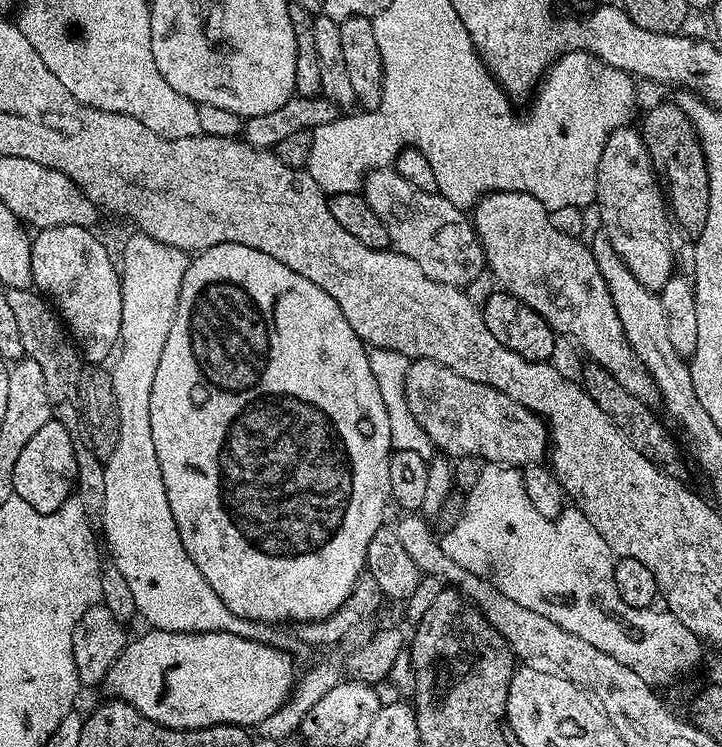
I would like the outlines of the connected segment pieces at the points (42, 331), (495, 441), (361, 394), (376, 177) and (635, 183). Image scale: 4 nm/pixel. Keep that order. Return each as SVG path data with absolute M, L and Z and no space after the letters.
M9 288L6 299L10 301L14 319L18 321L18 335L22 338L25 357L42 366L42 374L46 377L46 394L50 394L52 403L52 415L59 424L66 426L74 442L74 458L78 462L77 499L89 515L97 515L102 511L105 497L104 464L86 446L80 422L77 421L77 411L72 405L75 396L74 378L82 363L81 353L70 339L55 307L39 291L32 288Z
M413 360L409 363L406 370L406 406L410 406L410 414L414 414L418 426L426 430L432 445L449 458L481 456L481 461L490 464L527 466L541 463L550 452L548 425L536 413L514 402L514 398L494 390L494 386L470 382L470 378L462 378L462 374L454 374L454 370L433 360Z
M219 244L210 246L205 252L195 253L191 257L185 278L181 284L180 301L173 318L173 326L167 335L166 344L162 349L162 358L159 359L158 370L155 371L154 390L150 390L150 434L154 438L154 454L158 454L158 466L162 470L162 482L166 486L167 501L170 502L170 514L174 514L174 522L178 526L178 534L182 538L182 546L186 546L186 554L202 570L202 578L210 582L210 590L226 602L234 614L251 620L262 620L266 624L278 624L281 622L324 620L334 614L336 610L348 598L358 582L359 574L365 571L368 562L368 547L370 538L378 534L378 530L385 527L384 515L388 512L388 504L392 500L390 490L390 458L393 454L393 446L390 442L390 417L386 415L386 402L382 402L382 393L378 390L378 382L374 382L374 373L370 370L368 361L368 348L363 340L354 334L354 326L346 322L338 302L322 290L322 286L314 286L310 278L302 278L302 274L294 274L290 266L282 266L278 258L270 258L270 254L262 254L262 250L250 250L250 246L241 244Z
M387 167L372 169L365 176L362 195L370 210L378 215L383 226L386 227L391 247L416 262L422 274L426 274L426 278L464 290L469 287L467 284L472 284L479 278L480 271L482 273L485 271L484 247L477 238L471 219L463 209L457 208L452 202L447 202L438 192L426 193L416 189L394 168Z
M632 126L612 129L606 146L600 151L596 175L596 203L600 208L603 235L618 250L618 258L626 262L630 274L642 286L659 290L674 274L670 238L670 212L661 181L652 168L652 159L639 131Z

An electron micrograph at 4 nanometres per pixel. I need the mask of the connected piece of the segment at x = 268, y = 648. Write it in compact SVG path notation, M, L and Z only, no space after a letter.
M147 630L125 643L122 654L108 672L106 688L113 697L125 700L150 722L158 722L167 728L209 728L219 724L237 724L251 729L284 706L293 694L298 679L298 669L292 656L283 648L262 642L250 642L250 638L238 638L238 634L225 632L162 632Z

